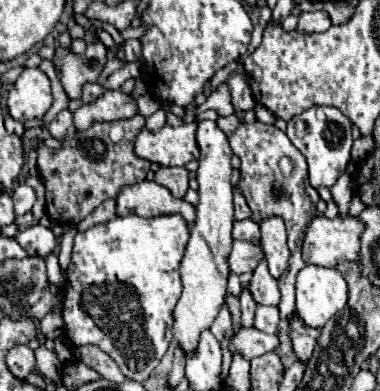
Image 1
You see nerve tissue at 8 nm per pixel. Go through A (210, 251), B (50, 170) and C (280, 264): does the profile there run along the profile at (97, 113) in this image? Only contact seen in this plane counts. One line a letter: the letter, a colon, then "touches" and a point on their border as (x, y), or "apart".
A: apart
B: touches (92, 123)
C: apart

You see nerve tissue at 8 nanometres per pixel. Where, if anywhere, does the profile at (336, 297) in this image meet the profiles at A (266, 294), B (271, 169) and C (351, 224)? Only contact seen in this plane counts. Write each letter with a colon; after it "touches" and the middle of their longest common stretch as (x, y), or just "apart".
A: apart
B: touches (294, 287)
C: touches (321, 265)

